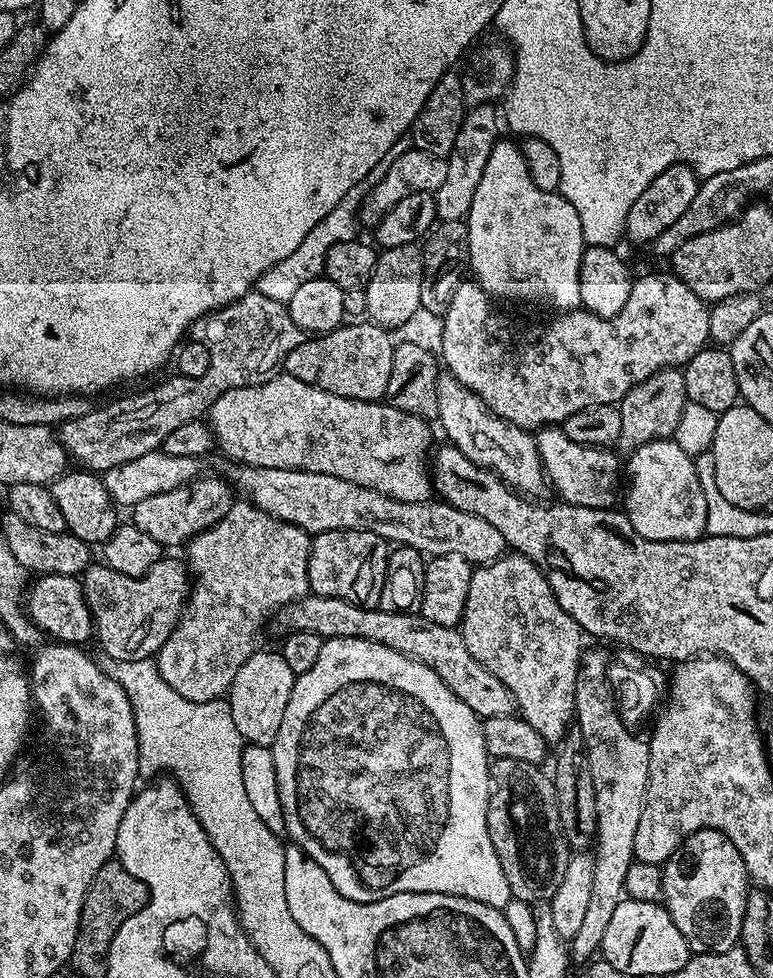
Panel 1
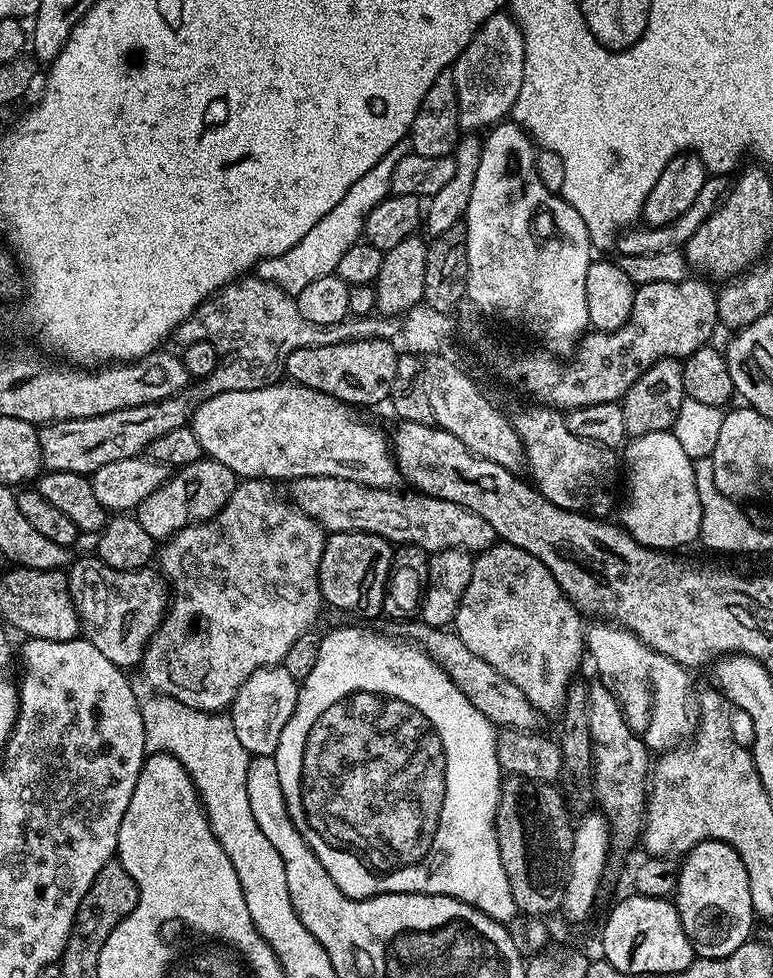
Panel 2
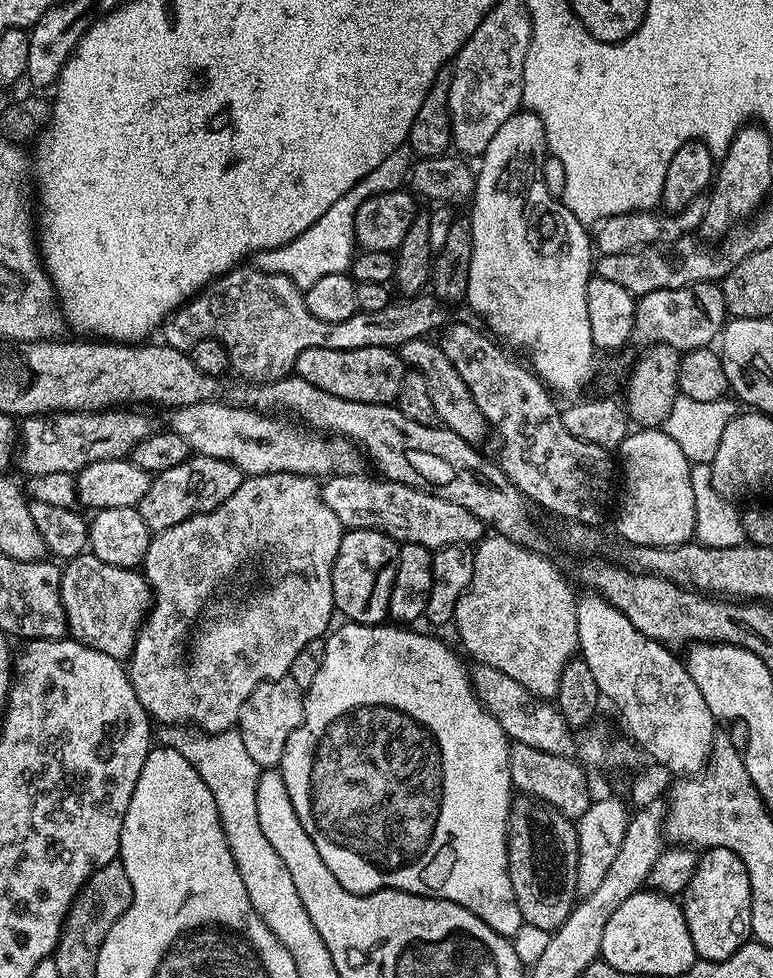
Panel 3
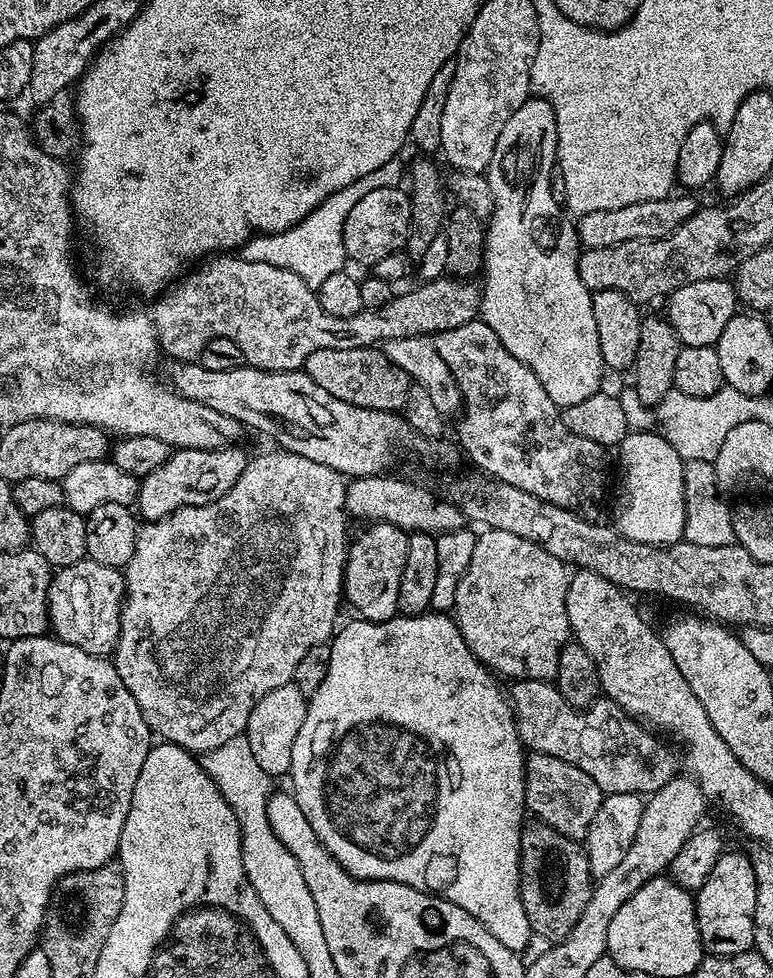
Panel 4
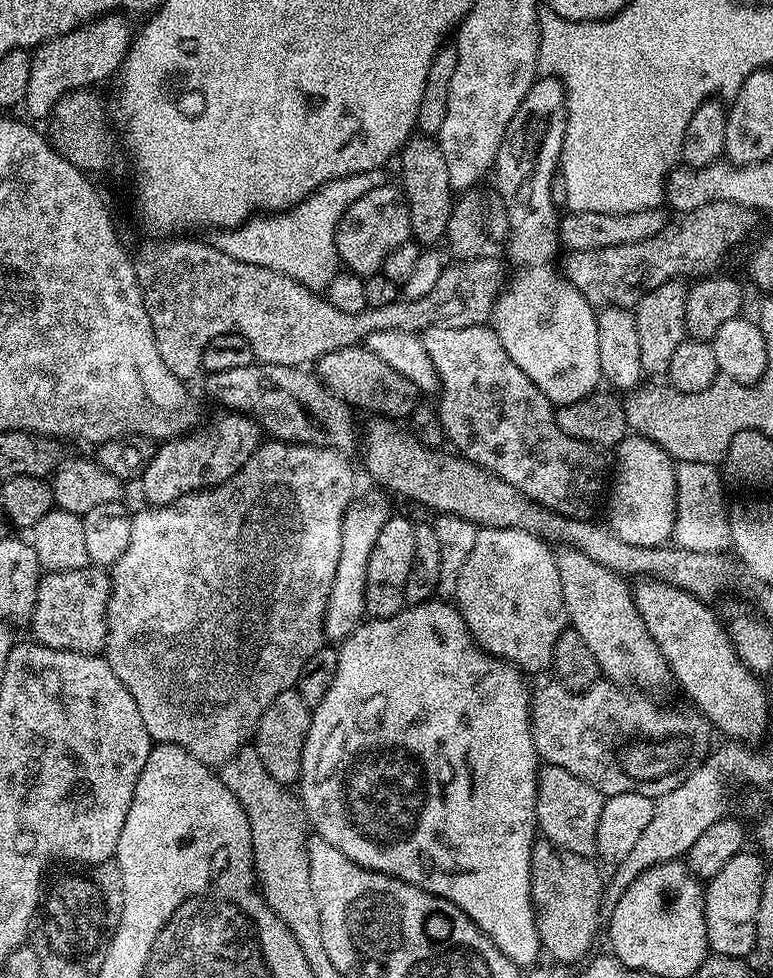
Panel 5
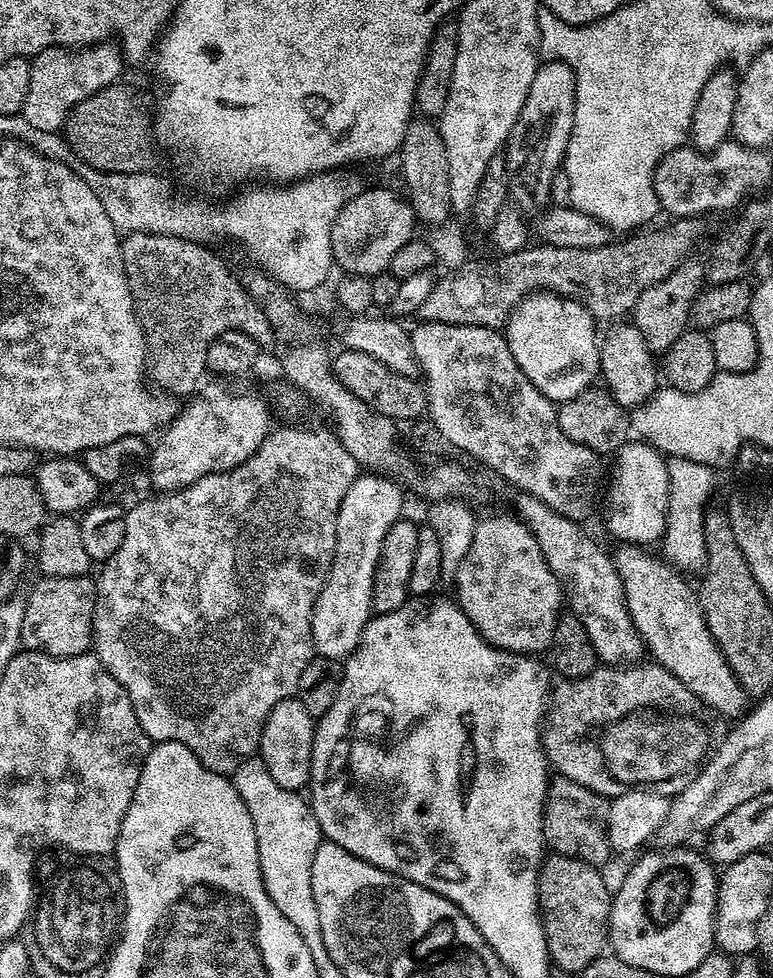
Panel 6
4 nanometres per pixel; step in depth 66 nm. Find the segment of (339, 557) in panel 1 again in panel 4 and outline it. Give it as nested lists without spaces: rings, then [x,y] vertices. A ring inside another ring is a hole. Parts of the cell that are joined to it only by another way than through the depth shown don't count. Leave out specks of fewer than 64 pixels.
[[[369,523],[360,537],[351,543],[344,561],[343,599],[353,608],[355,615],[370,622],[393,620],[400,612],[398,586],[402,582],[402,569],[406,566],[406,546],[409,533],[393,524]]]

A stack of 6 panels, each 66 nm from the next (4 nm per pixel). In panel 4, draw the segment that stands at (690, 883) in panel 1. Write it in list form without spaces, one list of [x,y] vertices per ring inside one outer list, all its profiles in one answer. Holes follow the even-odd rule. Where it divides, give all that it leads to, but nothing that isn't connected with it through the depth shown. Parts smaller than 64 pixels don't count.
[[[726,850],[714,862],[714,870],[702,886],[695,889],[696,921],[698,934],[705,953],[714,956],[733,956],[753,951],[754,906],[756,905],[756,879],[754,866],[747,855]]]

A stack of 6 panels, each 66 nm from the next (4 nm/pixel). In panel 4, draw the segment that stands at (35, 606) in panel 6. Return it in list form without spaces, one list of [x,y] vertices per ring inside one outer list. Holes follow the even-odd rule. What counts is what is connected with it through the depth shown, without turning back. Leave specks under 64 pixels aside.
[[[87,558],[74,562],[74,566],[59,569],[53,575],[48,591],[48,622],[51,631],[56,639],[70,646],[78,646],[78,650],[86,650],[86,654],[111,657],[120,637],[120,612],[124,608],[124,594],[124,574],[121,569],[102,566],[102,562]]]

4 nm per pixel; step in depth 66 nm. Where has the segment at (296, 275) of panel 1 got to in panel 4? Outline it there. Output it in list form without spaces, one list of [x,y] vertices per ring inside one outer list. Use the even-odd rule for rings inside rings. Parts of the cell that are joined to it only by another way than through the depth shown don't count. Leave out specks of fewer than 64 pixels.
[[[397,158],[386,162],[386,166],[378,166],[378,170],[373,170],[371,174],[366,174],[366,178],[358,178],[358,182],[354,182],[350,186],[342,186],[342,190],[330,194],[315,210],[310,214],[306,214],[306,218],[302,218],[302,222],[298,222],[281,232],[266,232],[252,237],[252,239],[240,245],[238,255],[246,262],[266,262],[270,266],[282,266],[282,270],[290,270],[294,274],[298,274],[298,278],[302,278],[302,282],[309,284],[312,289],[320,288],[322,282],[326,282],[326,278],[330,278],[330,274],[341,271],[345,267],[346,257],[344,254],[344,243],[342,242],[342,226],[346,226],[346,214],[350,214],[350,209],[365,194],[370,194],[370,190],[397,187],[401,183],[400,179],[403,176],[405,179],[406,176],[406,164],[403,164],[402,161],[403,159]]]

